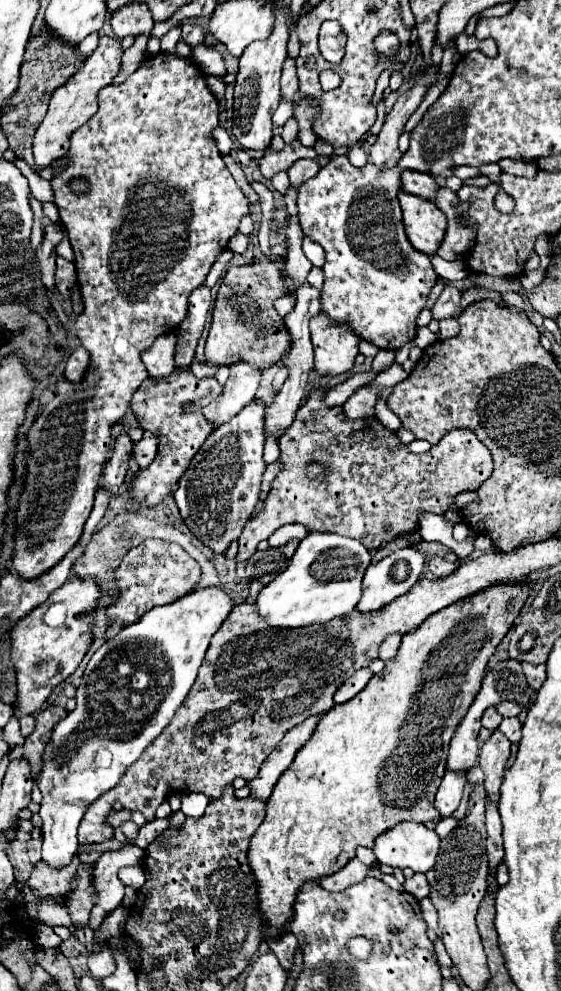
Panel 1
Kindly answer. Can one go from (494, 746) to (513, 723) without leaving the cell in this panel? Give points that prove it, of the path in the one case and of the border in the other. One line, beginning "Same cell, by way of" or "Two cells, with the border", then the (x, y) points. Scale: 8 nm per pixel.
Two cells, with the border (498, 728), (505, 734), (505, 737), (508, 737), (508, 740), (510, 740), (511, 743)

